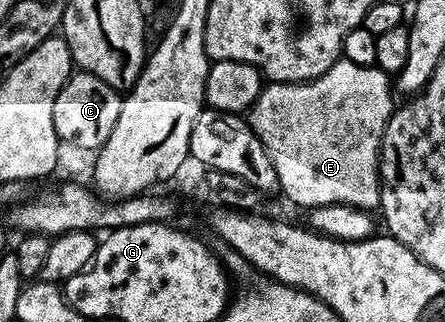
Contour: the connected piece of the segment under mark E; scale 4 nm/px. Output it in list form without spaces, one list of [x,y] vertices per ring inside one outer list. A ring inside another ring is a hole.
[[[340,57],[333,66],[323,75],[315,79],[308,79],[305,83],[272,83],[268,82],[264,86],[263,92],[259,94],[259,99],[254,103],[249,112],[249,122],[253,133],[265,145],[269,157],[273,161],[273,169],[277,169],[279,178],[278,190],[287,194],[287,199],[291,203],[296,203],[304,209],[312,209],[321,206],[331,206],[334,203],[344,203],[351,207],[364,209],[375,209],[379,205],[379,146],[385,125],[391,119],[393,102],[391,103],[391,87],[393,91],[392,80],[385,74],[381,68],[365,65],[353,65],[353,61]]]

